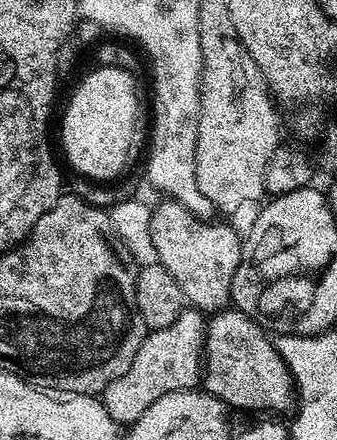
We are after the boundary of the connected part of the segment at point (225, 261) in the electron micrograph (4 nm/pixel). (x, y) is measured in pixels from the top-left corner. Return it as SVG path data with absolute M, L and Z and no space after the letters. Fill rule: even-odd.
M163 198L160 201L159 205L156 203L152 207L151 225L149 226L149 234L153 234L153 247L157 249L158 264L165 266L165 270L169 270L169 274L173 274L177 286L181 286L184 301L192 309L204 314L224 311L231 304L231 279L241 262L243 253L243 240L240 233L238 236L227 224L215 224L214 219L199 219L189 210L185 210L185 206L181 206L181 202L170 198Z

